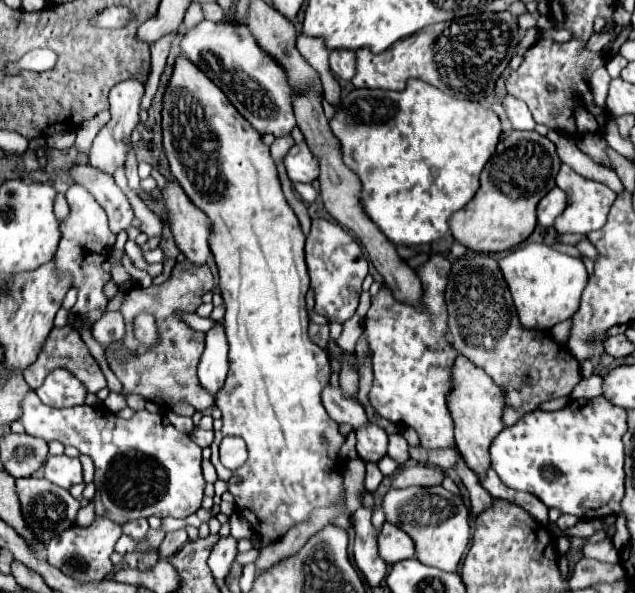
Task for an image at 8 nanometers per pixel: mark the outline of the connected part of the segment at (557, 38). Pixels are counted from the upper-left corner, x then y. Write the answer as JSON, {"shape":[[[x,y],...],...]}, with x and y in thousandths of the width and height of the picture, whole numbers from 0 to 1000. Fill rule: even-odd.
{"shape":[[[891,49],[847,51],[847,64],[869,64],[877,73],[894,71],[901,64],[901,56]]]}

